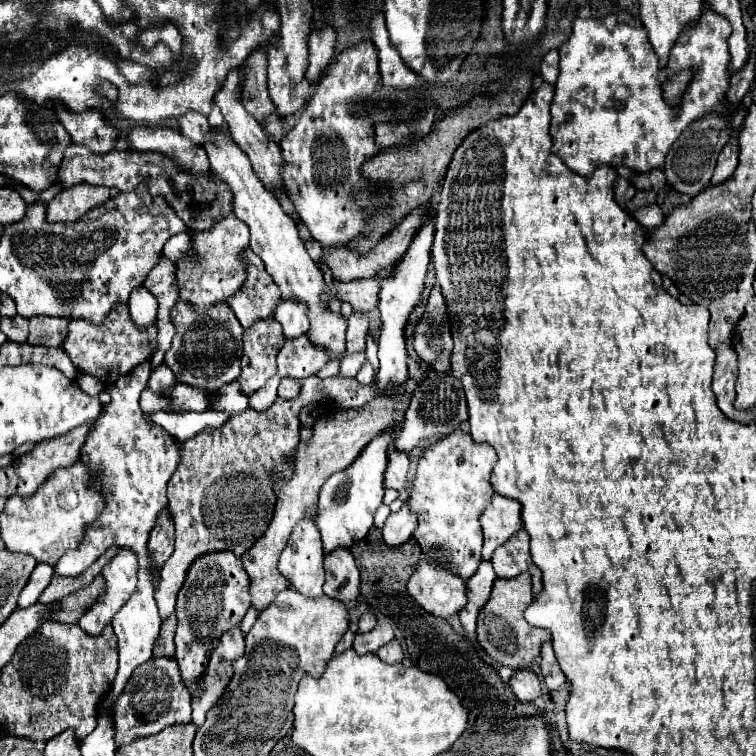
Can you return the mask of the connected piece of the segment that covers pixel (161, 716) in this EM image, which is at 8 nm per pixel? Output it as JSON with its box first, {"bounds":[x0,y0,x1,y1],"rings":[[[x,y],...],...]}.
{"bounds":[112,658,192,746],"rings":[[[150,658],[134,670],[124,688],[124,694],[112,706],[112,724],[116,746],[126,746],[136,738],[158,734],[160,730],[176,724],[188,724],[192,714],[190,692],[180,678],[180,670],[174,658]]]}

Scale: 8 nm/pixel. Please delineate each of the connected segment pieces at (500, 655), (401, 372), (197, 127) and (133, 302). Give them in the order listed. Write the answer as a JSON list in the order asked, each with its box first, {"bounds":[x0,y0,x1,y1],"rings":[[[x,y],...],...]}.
[{"bounds":[476,572,550,670],"rings":[[[522,572],[514,578],[496,578],[490,600],[484,604],[484,608],[478,614],[476,624],[476,636],[478,646],[488,654],[490,660],[496,660],[496,664],[510,666],[514,670],[522,670],[532,666],[540,656],[540,646],[544,640],[550,640],[550,632],[542,628],[532,628],[524,620],[524,610],[530,606],[534,594],[530,584],[530,574]]]},{"bounds":[376,222,434,392],"rings":[[[426,222],[418,234],[414,236],[410,248],[406,254],[396,262],[396,272],[394,276],[386,278],[380,288],[380,312],[382,312],[382,332],[378,340],[378,358],[380,358],[380,372],[378,372],[378,384],[376,392],[386,392],[390,390],[388,384],[400,386],[408,378],[408,364],[406,364],[406,338],[404,338],[404,326],[406,320],[412,312],[412,308],[420,302],[420,294],[424,290],[424,278],[428,272],[428,262],[430,262],[430,246],[432,246],[432,236],[434,236],[434,222]]]},{"bounds":[180,112,214,146],"rings":[[[190,112],[188,116],[180,116],[180,134],[192,138],[196,144],[204,146],[206,142],[214,142],[214,138],[210,138],[210,126],[208,120],[198,114],[198,112]]]},{"bounds":[128,286,158,326],"rings":[[[138,286],[136,290],[132,290],[128,306],[130,306],[130,316],[138,326],[148,326],[156,320],[158,302],[144,286]]]}]

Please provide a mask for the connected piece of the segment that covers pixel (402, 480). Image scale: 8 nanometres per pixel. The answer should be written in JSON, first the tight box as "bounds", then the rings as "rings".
{"bounds":[384,450,410,490],"rings":[[[390,450],[388,452],[388,470],[384,474],[384,486],[394,488],[394,490],[406,488],[408,466],[410,466],[410,460],[408,460],[408,456],[404,452]]]}

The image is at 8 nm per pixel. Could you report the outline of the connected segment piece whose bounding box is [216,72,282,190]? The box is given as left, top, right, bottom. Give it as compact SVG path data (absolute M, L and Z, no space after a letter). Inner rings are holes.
M230 72L226 82L222 84L222 88L218 90L216 94L216 106L220 108L222 116L226 118L228 126L230 126L230 134L234 138L234 142L248 154L252 166L254 166L254 172L258 174L258 178L266 184L268 190L274 190L274 184L280 184L282 186L282 180L280 180L280 168L282 168L282 150L280 146L260 128L260 124L244 110L242 102L240 102L240 74L238 72Z

